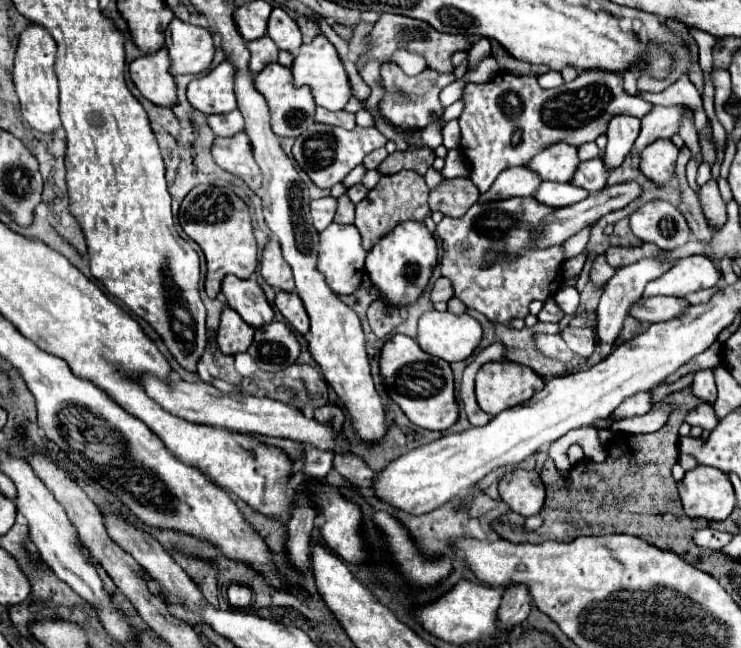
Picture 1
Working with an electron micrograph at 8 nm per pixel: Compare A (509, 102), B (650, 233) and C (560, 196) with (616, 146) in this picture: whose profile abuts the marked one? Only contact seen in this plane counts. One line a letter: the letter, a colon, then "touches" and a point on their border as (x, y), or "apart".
A: touches (618, 115)
B: apart
C: apart

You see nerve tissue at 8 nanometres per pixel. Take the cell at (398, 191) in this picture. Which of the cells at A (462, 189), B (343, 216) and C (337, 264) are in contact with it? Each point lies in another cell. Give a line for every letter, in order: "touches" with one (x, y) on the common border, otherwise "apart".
A: touches (428, 202)
B: touches (354, 214)
C: touches (361, 237)

